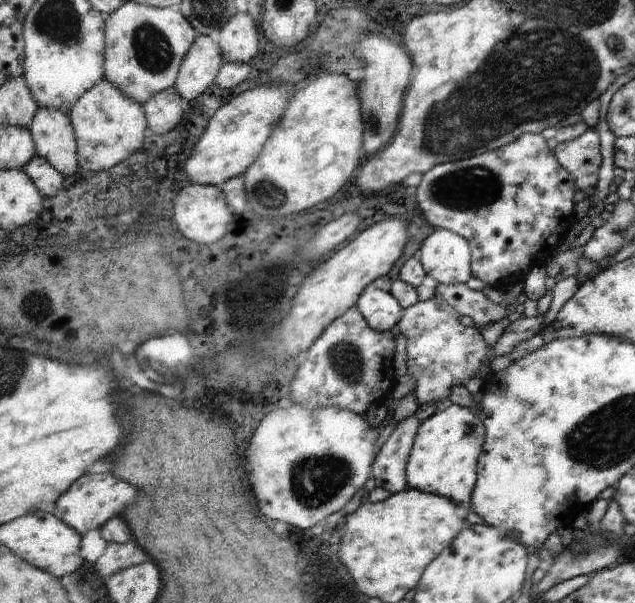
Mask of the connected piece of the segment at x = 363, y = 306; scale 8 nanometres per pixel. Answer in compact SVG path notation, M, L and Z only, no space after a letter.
M370 285L362 293L358 309L366 315L366 321L372 325L372 329L376 329L380 333L386 333L386 335L404 317L404 307L394 297L394 293L392 291L382 291L376 285Z

